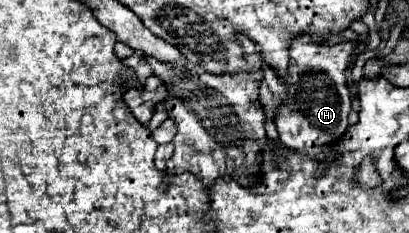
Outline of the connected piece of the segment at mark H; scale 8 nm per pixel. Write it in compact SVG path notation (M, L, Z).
M364 38L358 40L346 40L334 46L328 44L314 44L314 42L300 42L300 40L292 40L290 42L290 64L288 64L288 76L284 78L286 84L286 100L282 102L282 106L278 106L278 114L274 116L274 124L278 128L280 134L280 142L284 146L290 146L294 150L300 152L308 152L312 158L320 158L322 156L322 148L330 142L336 142L348 128L348 112L352 110L352 100L350 100L350 88L346 82L346 64L352 56L352 52L356 50L356 46L364 42Z

